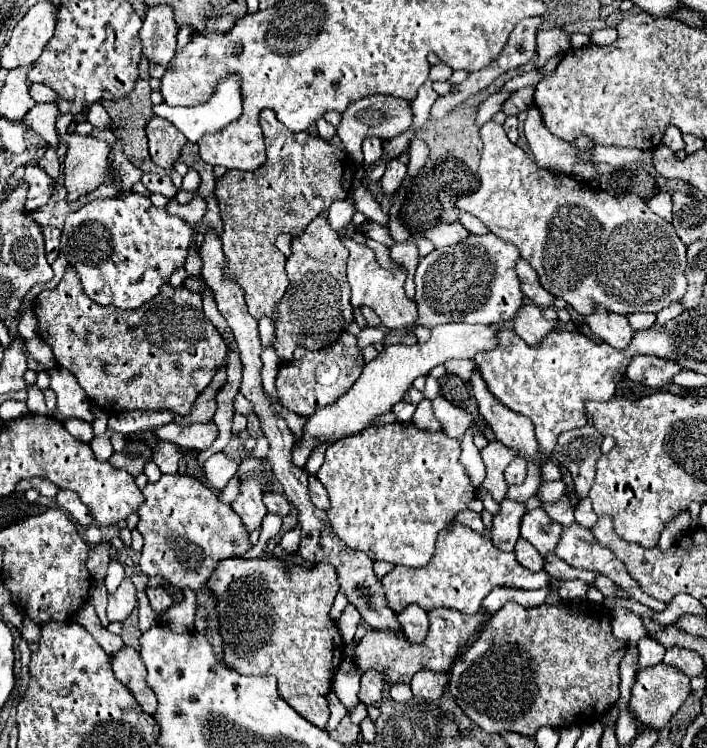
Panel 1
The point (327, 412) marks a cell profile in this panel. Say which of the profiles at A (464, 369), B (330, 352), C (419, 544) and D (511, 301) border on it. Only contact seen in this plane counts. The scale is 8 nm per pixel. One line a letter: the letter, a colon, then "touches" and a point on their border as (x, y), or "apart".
A: touches (458, 358)
B: touches (340, 394)
C: touches (350, 435)
D: touches (464, 322)

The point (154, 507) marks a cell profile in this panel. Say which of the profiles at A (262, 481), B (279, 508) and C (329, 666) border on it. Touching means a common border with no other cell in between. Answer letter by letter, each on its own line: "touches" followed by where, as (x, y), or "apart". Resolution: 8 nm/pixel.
A: touches (240, 518)
B: apart
C: touches (216, 566)

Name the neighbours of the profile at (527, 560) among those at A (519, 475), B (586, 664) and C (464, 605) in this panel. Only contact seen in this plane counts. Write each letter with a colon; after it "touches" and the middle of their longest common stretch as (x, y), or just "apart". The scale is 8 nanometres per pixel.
A: apart
B: apart
C: touches (525, 567)

